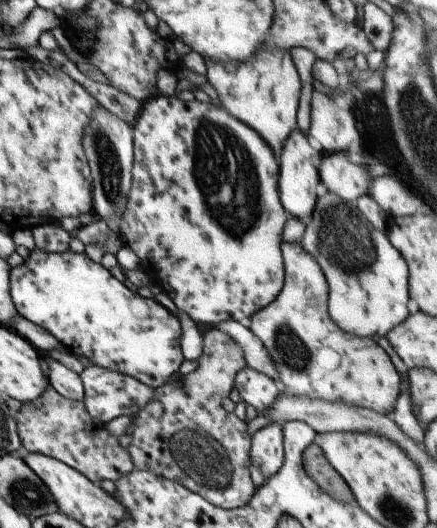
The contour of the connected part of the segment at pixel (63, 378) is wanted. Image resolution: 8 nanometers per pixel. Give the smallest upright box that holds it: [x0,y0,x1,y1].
[40,352,84,400]

